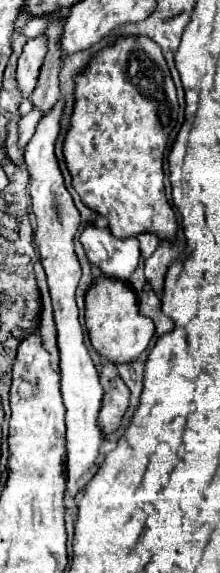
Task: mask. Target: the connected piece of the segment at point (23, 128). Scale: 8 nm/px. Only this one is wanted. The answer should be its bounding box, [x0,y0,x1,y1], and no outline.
[18,112,38,150]

